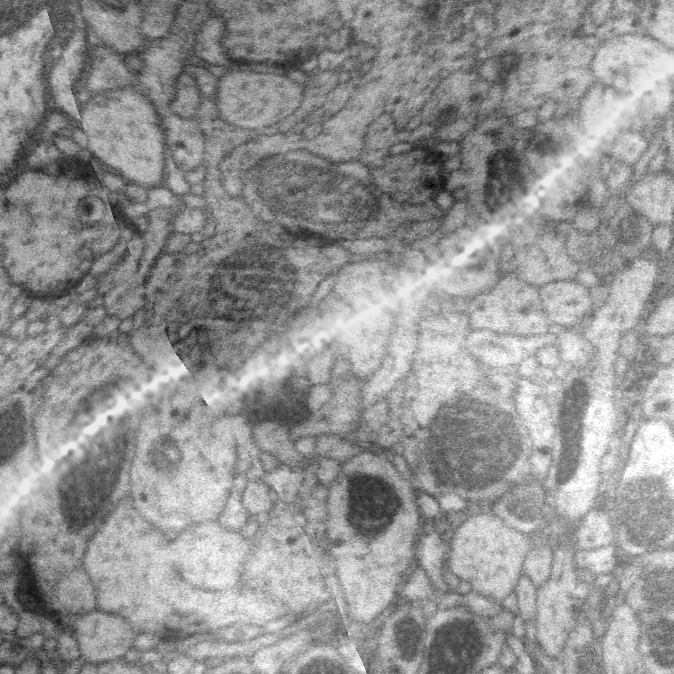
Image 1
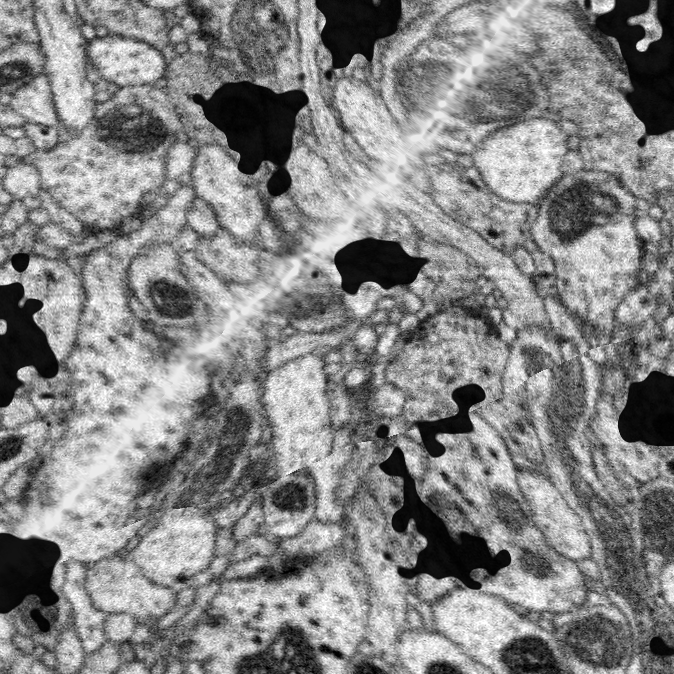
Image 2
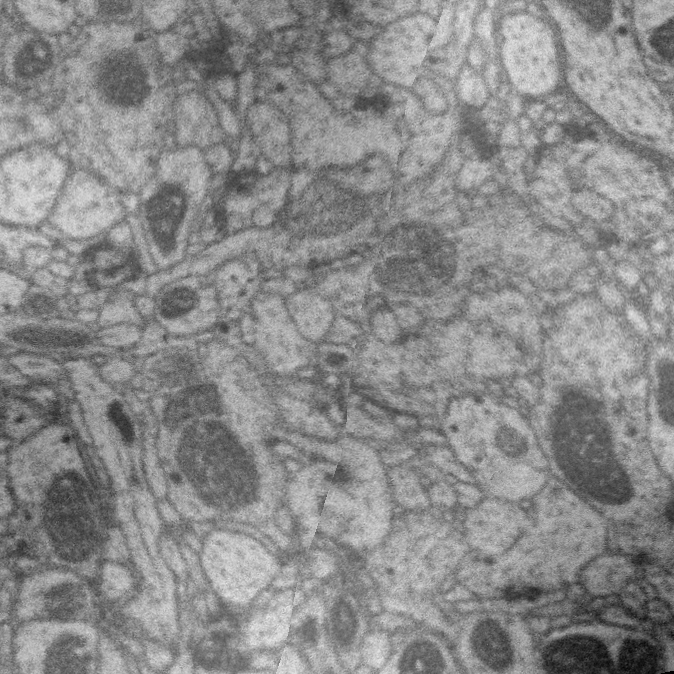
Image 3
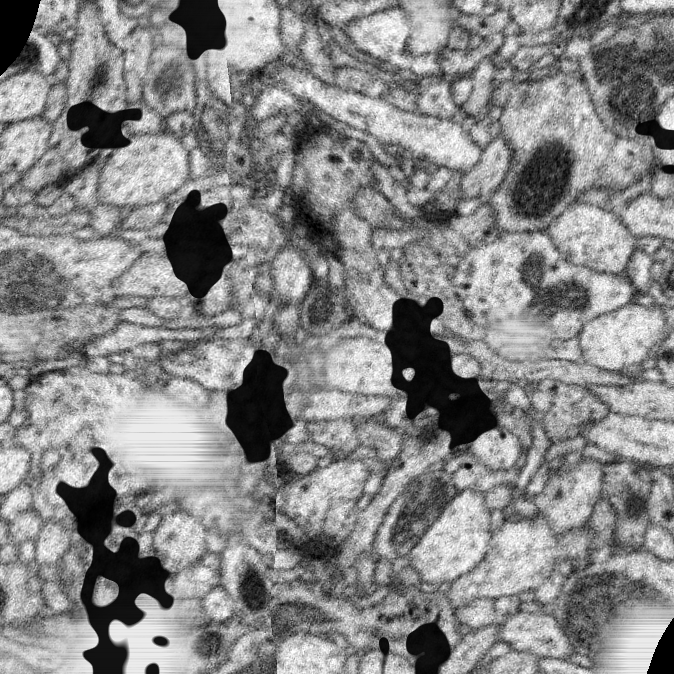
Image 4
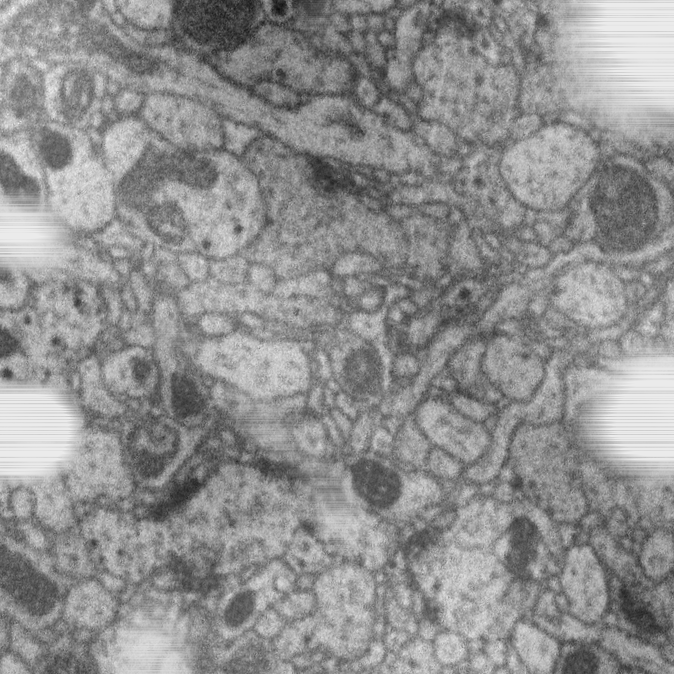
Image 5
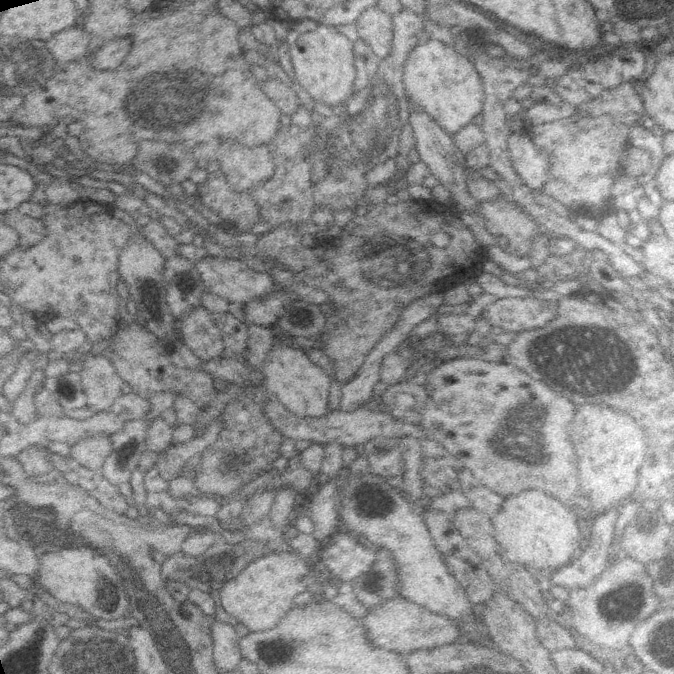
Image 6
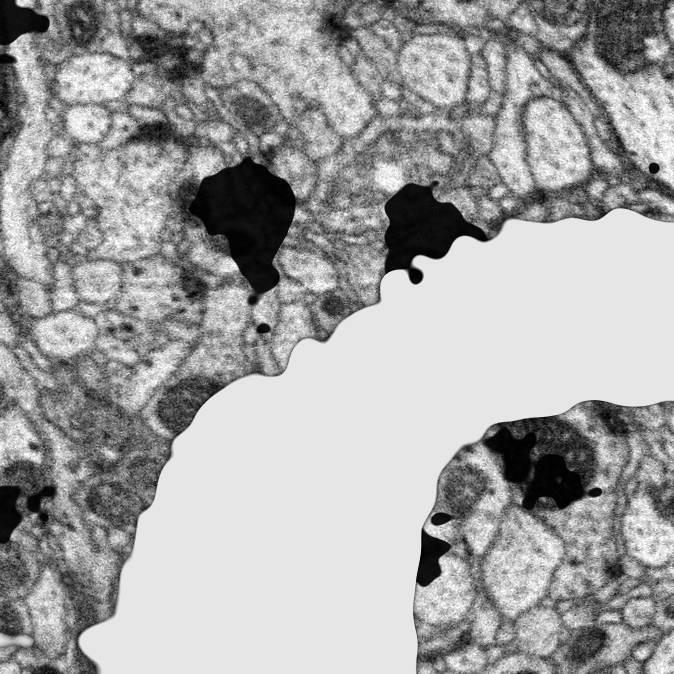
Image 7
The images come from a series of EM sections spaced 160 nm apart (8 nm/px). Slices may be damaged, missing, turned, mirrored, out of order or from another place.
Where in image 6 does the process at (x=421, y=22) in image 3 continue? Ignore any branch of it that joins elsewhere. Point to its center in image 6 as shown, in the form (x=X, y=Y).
(x=325, y=64)

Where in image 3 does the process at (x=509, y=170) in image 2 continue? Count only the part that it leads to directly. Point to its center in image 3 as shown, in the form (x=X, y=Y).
(x=530, y=54)

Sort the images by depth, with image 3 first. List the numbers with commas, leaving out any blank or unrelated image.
3, 1, 7, 6, 4, 5, 2

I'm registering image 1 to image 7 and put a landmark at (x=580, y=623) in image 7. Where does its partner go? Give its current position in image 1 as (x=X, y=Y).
(x=65, y=636)

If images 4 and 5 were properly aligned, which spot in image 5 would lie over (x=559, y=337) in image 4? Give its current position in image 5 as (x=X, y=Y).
(x=138, y=229)

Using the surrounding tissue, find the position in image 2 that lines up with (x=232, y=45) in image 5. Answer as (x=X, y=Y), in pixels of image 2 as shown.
(x=642, y=503)

